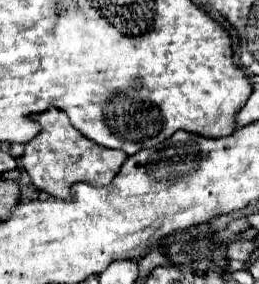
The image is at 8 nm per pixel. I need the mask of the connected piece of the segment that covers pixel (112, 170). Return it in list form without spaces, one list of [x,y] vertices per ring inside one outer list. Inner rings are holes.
[[[47,109],[33,117],[43,131],[25,145],[25,155],[21,157],[25,171],[29,173],[33,185],[53,197],[67,199],[69,185],[85,181],[89,185],[107,185],[119,173],[121,165],[125,163],[127,155],[119,149],[105,149],[85,135],[81,135],[71,123],[69,117],[59,109]]]

